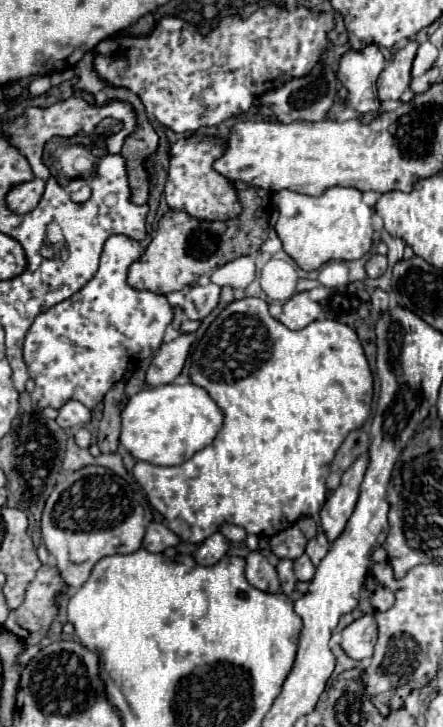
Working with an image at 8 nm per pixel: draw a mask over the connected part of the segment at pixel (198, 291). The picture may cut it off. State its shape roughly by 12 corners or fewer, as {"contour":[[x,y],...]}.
{"contour":[[214,283],[192,285],[184,313],[192,321],[210,315],[220,299]]}

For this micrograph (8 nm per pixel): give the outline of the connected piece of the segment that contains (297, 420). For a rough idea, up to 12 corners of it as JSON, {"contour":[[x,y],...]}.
{"contour":[[256,297],[196,343],[224,411],[134,477],[168,527],[272,537],[326,501],[370,417],[354,329]]}

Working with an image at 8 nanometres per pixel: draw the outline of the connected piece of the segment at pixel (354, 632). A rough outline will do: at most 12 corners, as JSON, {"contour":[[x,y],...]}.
{"contour":[[364,615],[342,631],[350,659],[372,657],[378,625]]}

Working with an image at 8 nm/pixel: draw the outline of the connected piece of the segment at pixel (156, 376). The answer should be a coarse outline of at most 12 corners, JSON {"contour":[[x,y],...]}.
{"contour":[[192,333],[164,343],[148,367],[152,387],[180,375]]}

